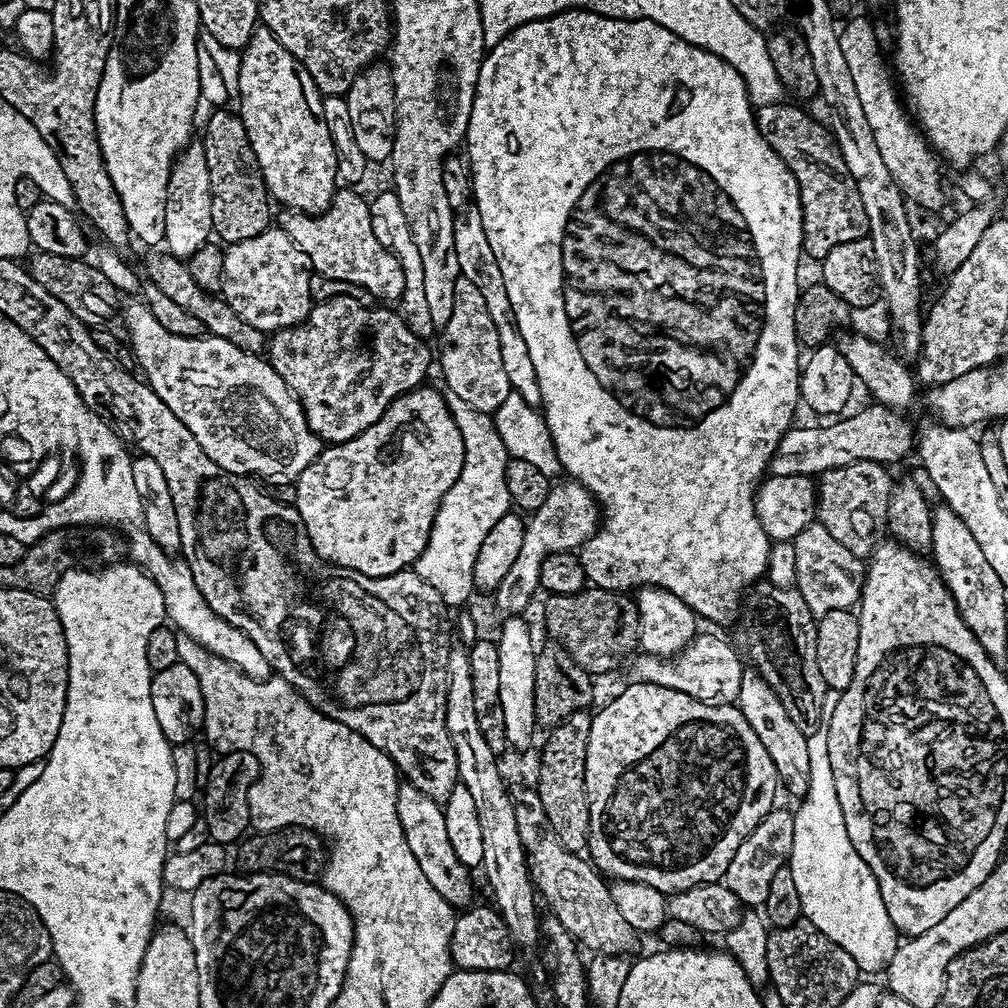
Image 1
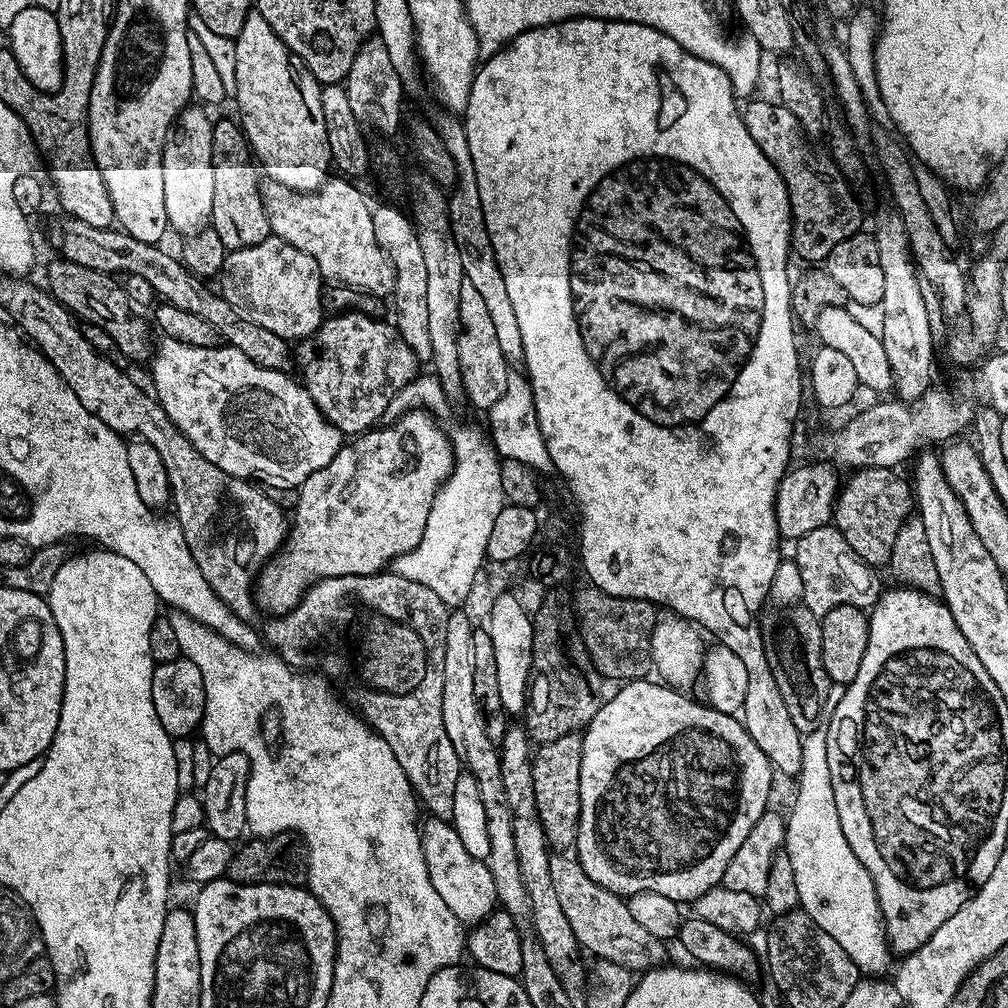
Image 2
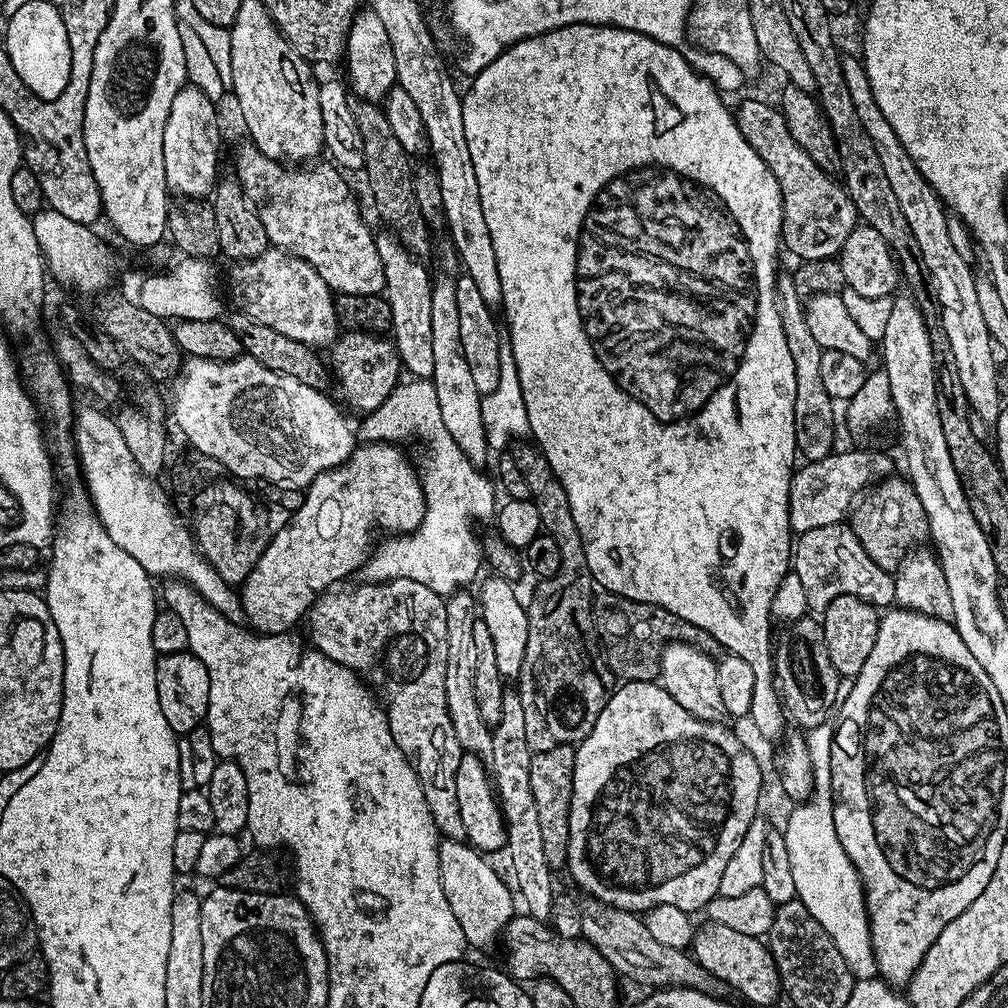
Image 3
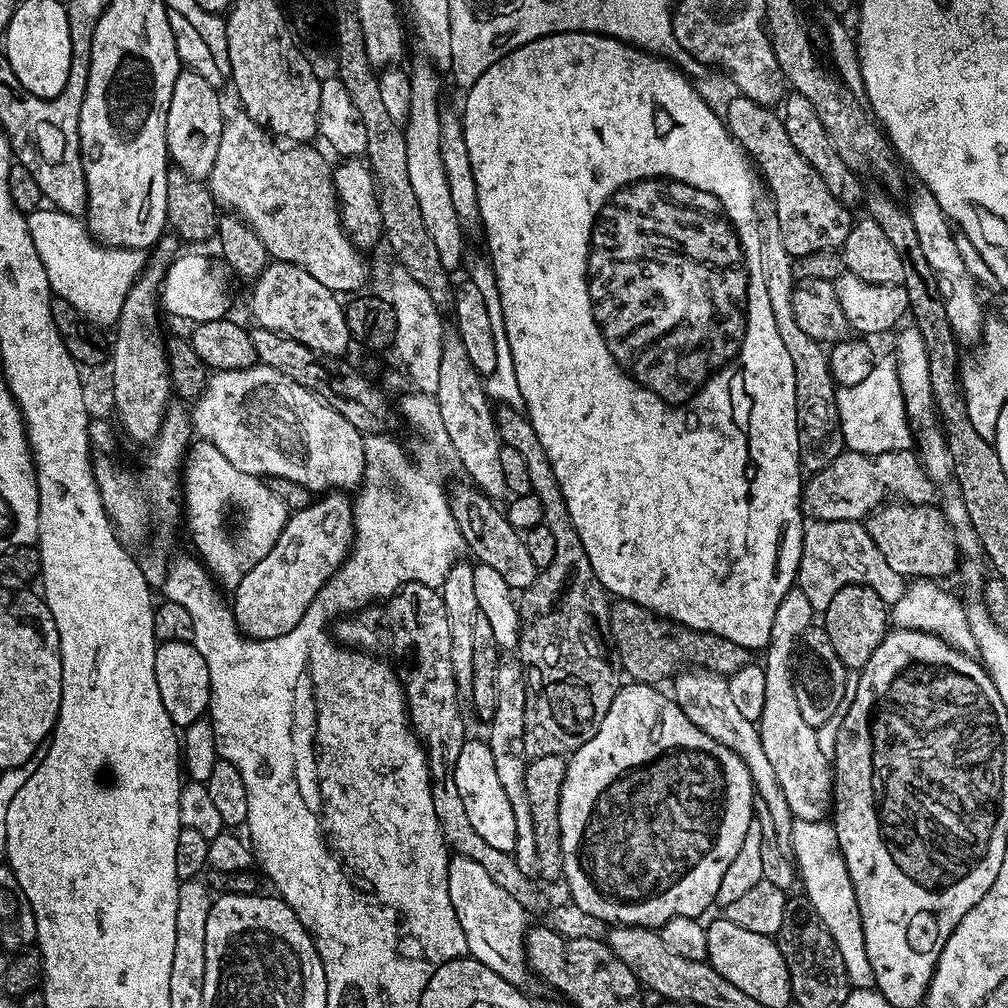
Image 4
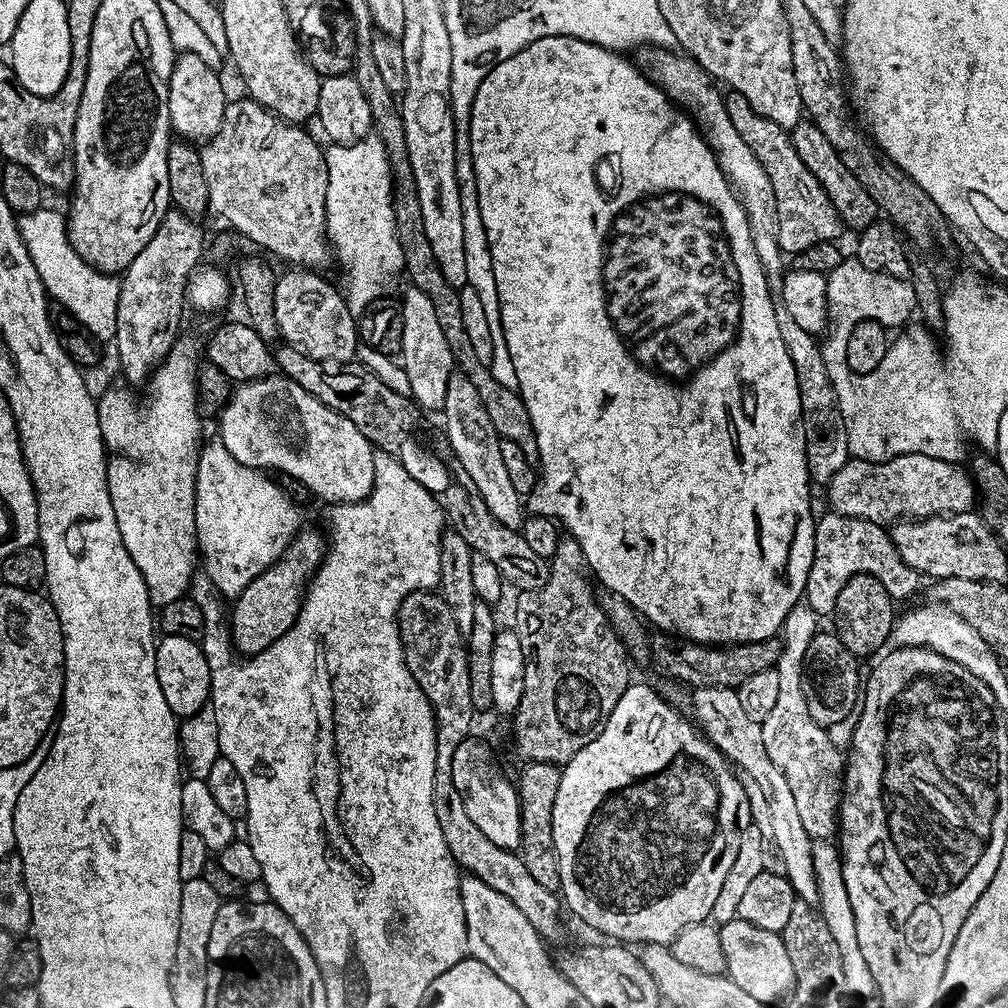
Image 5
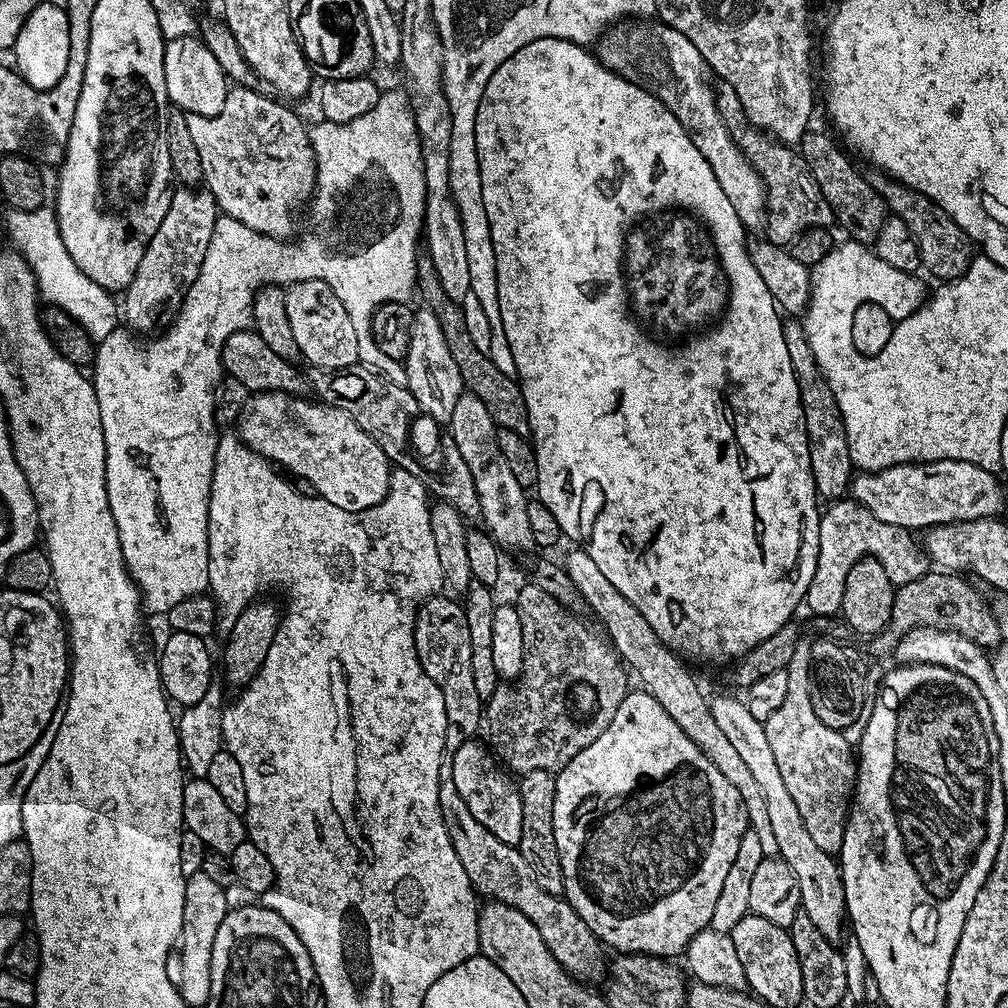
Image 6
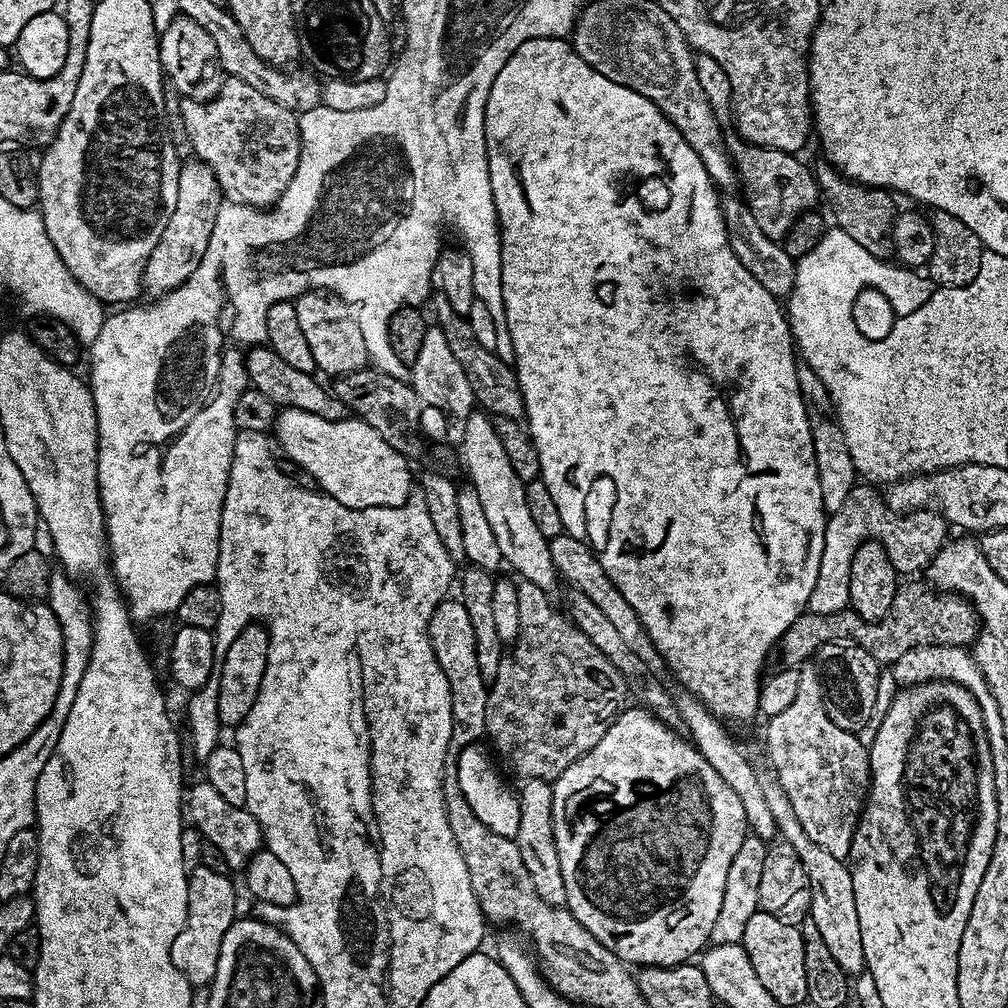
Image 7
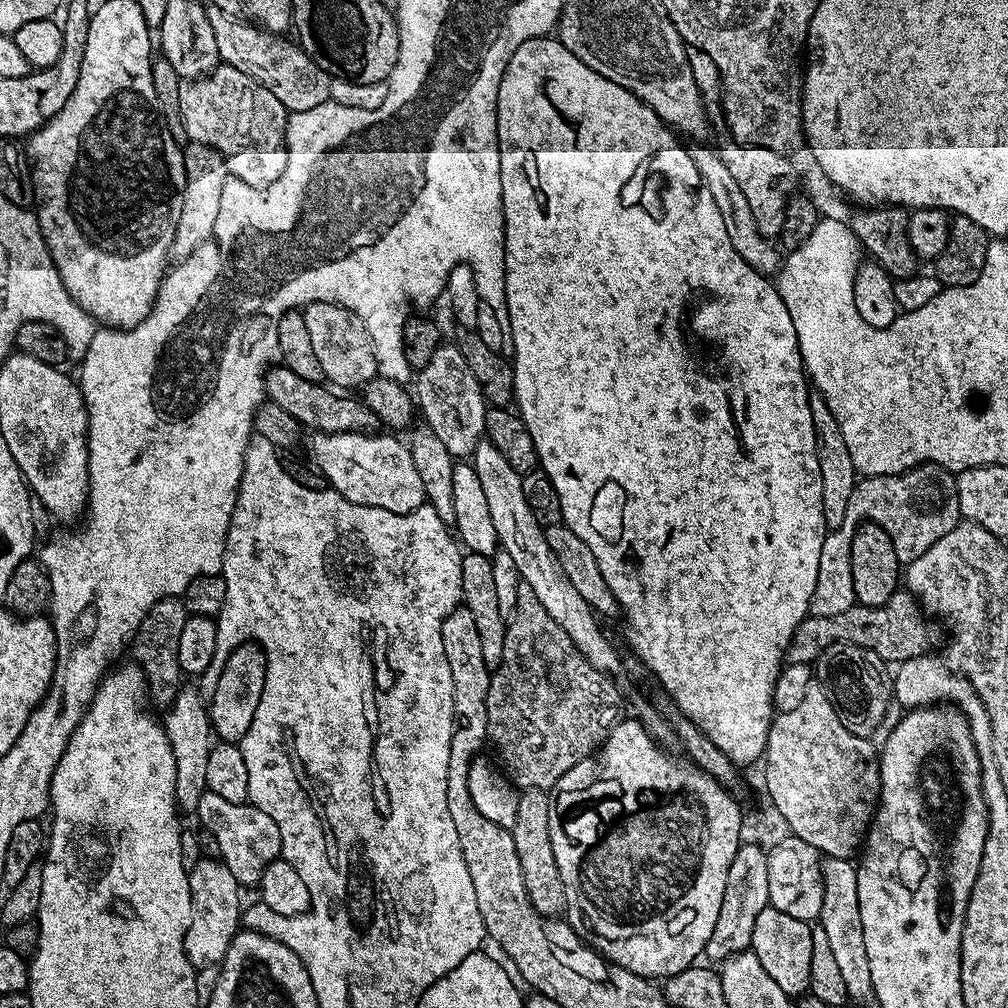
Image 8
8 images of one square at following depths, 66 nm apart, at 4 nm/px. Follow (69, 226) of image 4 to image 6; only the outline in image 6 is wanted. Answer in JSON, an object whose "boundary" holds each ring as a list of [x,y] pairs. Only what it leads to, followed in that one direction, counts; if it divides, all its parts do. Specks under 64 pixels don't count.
{"boundary":[[[45,206],[29,212],[9,211],[8,236],[12,239],[11,247],[24,257],[32,267],[36,276],[36,286],[41,297],[44,296],[53,308],[66,310],[97,342],[105,340],[111,332],[118,328],[118,300],[113,293],[106,291],[98,282],[86,278],[78,266],[74,266],[74,258],[62,246],[62,236],[58,230],[55,211]]]}

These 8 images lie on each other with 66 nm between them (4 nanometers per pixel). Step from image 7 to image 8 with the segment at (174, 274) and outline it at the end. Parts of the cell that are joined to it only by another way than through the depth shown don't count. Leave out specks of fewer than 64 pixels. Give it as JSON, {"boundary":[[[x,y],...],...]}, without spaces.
{"boundary":[[[192,142],[183,149],[183,153],[186,182],[183,192],[180,193],[182,210],[171,250],[171,255],[176,258],[191,256],[207,240],[212,239],[214,222],[218,219],[218,206],[222,203],[222,186],[226,186],[230,178],[224,157],[216,149]]]}

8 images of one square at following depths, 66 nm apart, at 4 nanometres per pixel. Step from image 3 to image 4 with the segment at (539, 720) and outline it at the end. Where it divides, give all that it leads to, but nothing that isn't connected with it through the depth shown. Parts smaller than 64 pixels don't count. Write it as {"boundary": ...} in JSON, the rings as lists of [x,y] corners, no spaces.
{"boundary":[[[505,406],[499,407],[494,415],[501,441],[514,446],[514,450],[522,454],[530,473],[532,491],[541,500],[544,511],[543,523],[556,539],[554,562],[543,568],[533,584],[521,591],[518,596],[521,626],[518,660],[526,669],[528,684],[525,704],[525,750],[529,757],[567,757],[578,751],[586,742],[590,742],[594,734],[598,734],[598,726],[602,726],[602,718],[606,718],[610,702],[614,702],[617,692],[622,687],[621,673],[614,663],[613,649],[606,639],[606,633],[609,631],[610,596],[605,592],[602,582],[598,582],[594,566],[590,566],[590,558],[586,558],[586,546],[582,546],[582,538],[578,538],[578,530],[566,510],[566,498],[562,498],[558,478],[554,478],[554,466],[550,458],[546,458],[546,450],[542,450],[542,442],[538,442],[538,434],[534,434],[534,426],[527,415],[520,408]]]}

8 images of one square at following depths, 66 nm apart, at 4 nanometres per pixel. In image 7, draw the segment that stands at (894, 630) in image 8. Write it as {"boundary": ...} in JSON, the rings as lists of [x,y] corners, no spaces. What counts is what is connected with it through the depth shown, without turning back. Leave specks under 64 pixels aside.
{"boundary":[[[912,578],[909,584],[901,583],[894,594],[894,602],[890,602],[890,610],[881,620],[863,620],[851,607],[838,610],[834,614],[814,614],[805,610],[794,622],[790,622],[790,630],[782,634],[778,645],[780,664],[785,668],[800,668],[807,665],[815,657],[816,652],[827,644],[857,644],[874,657],[877,664],[891,666],[902,654],[922,646],[954,646],[963,648],[975,641],[980,631],[980,617],[976,609],[959,594],[945,594],[932,587],[931,583],[920,578]]]}

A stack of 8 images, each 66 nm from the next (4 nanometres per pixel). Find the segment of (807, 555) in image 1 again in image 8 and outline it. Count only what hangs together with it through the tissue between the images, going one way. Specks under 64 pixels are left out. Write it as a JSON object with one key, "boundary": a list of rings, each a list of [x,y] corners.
{"boundary":[[[920,464],[899,476],[857,479],[842,526],[831,529],[822,542],[822,554],[818,558],[818,582],[814,582],[814,594],[808,603],[809,613],[814,616],[842,614],[842,610],[850,610],[856,603],[850,570],[850,546],[859,525],[871,522],[883,526],[894,542],[901,565],[907,566],[914,558],[926,554],[926,550],[930,550],[938,538],[950,534],[961,519],[956,476],[939,464]]]}

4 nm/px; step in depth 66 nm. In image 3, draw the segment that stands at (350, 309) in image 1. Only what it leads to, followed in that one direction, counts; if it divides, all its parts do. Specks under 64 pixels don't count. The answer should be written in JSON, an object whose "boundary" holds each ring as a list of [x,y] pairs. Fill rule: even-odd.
{"boundary":[[[345,331],[331,345],[332,362],[330,372],[334,380],[340,383],[340,392],[348,399],[348,404],[359,414],[378,410],[382,402],[401,383],[402,365],[395,343],[387,335],[375,332]],[[344,336],[344,337],[343,337]],[[388,339],[388,340],[387,340]]]}

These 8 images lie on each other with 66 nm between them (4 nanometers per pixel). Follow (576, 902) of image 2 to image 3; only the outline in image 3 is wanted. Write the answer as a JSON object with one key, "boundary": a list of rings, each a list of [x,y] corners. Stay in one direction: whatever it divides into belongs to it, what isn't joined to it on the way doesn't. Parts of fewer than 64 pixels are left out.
{"boundary":[[[585,899],[580,908],[579,935],[595,946],[598,954],[610,962],[610,966],[625,981],[637,980],[652,990],[661,988],[693,988],[699,992],[709,992],[712,996],[723,997],[726,992],[724,981],[714,978],[692,954],[683,948],[666,946],[658,938],[650,938],[643,919],[637,913],[627,912],[604,904],[600,900]]]}

